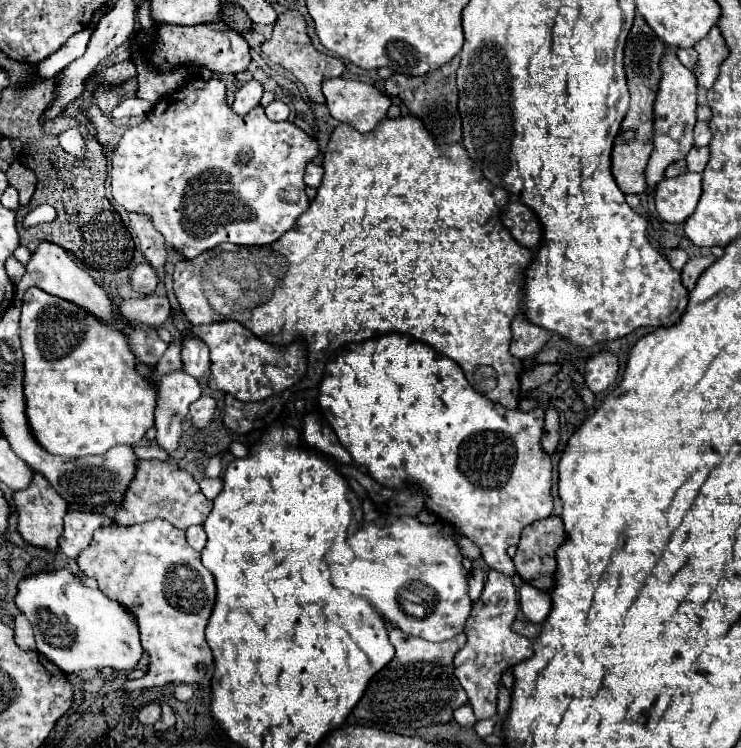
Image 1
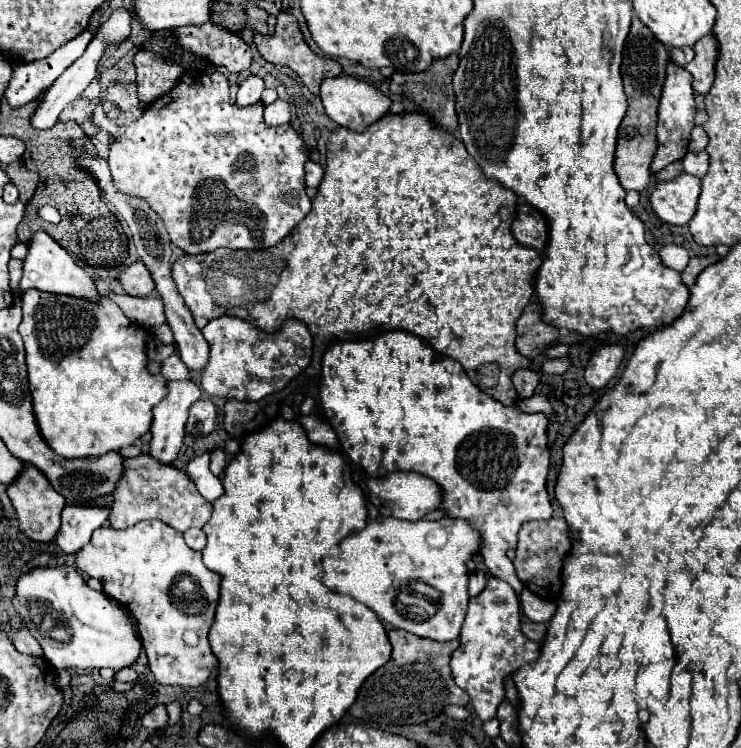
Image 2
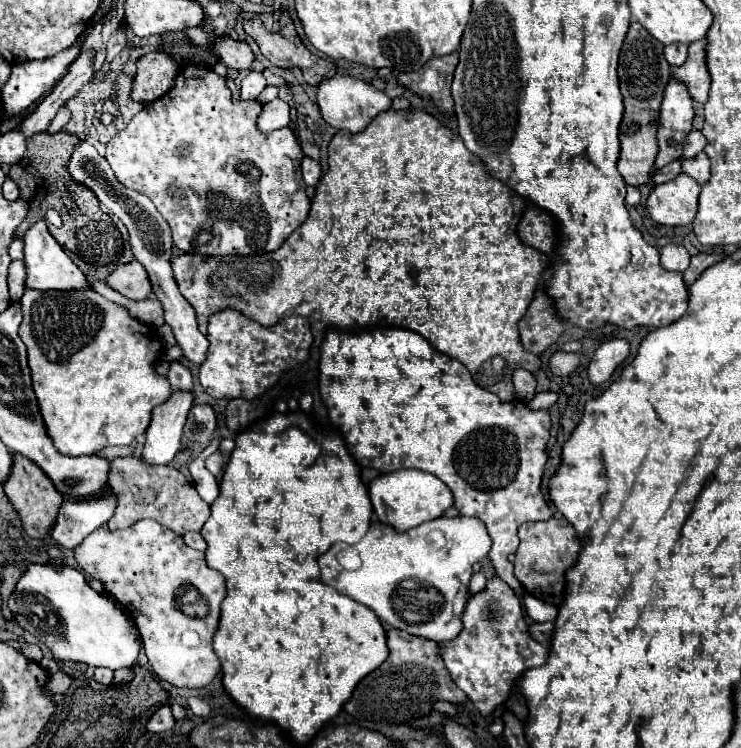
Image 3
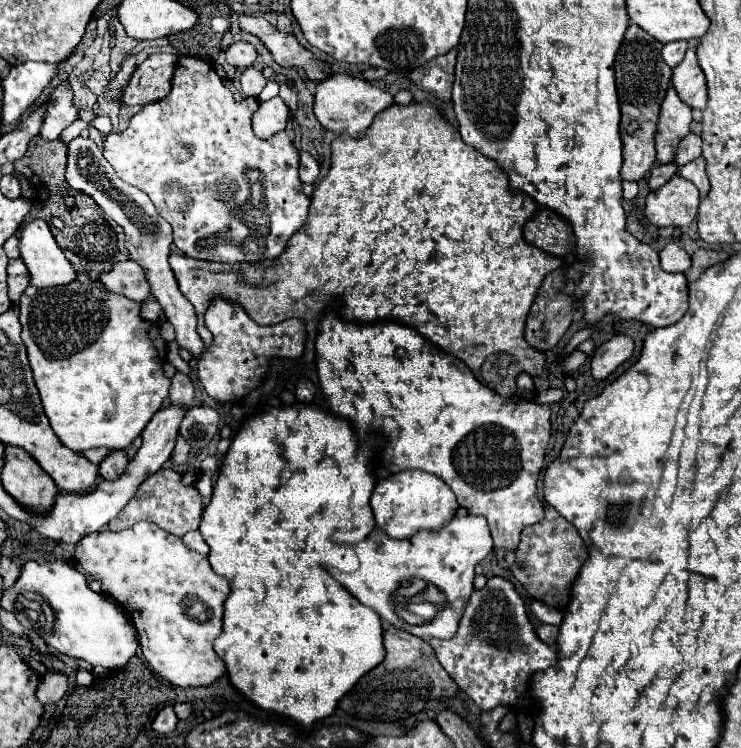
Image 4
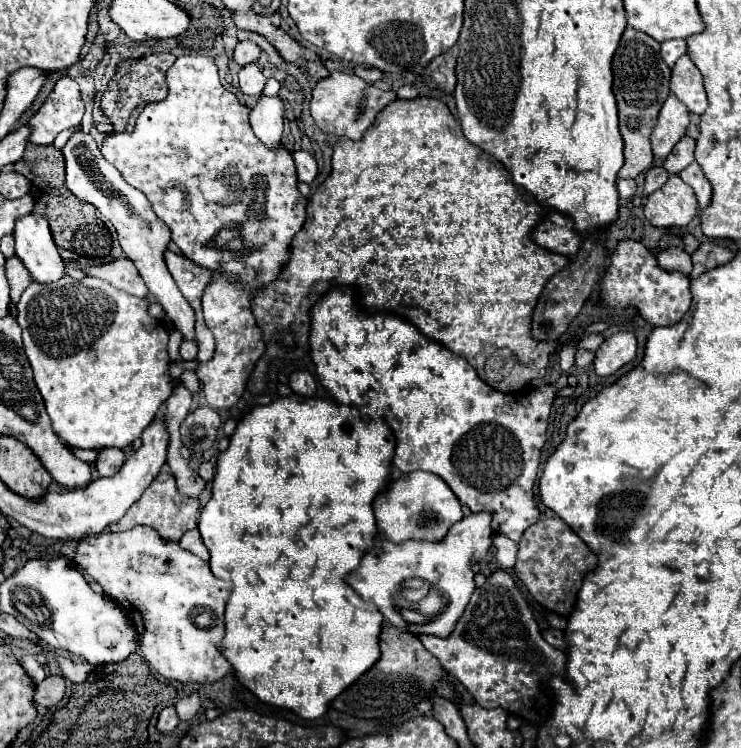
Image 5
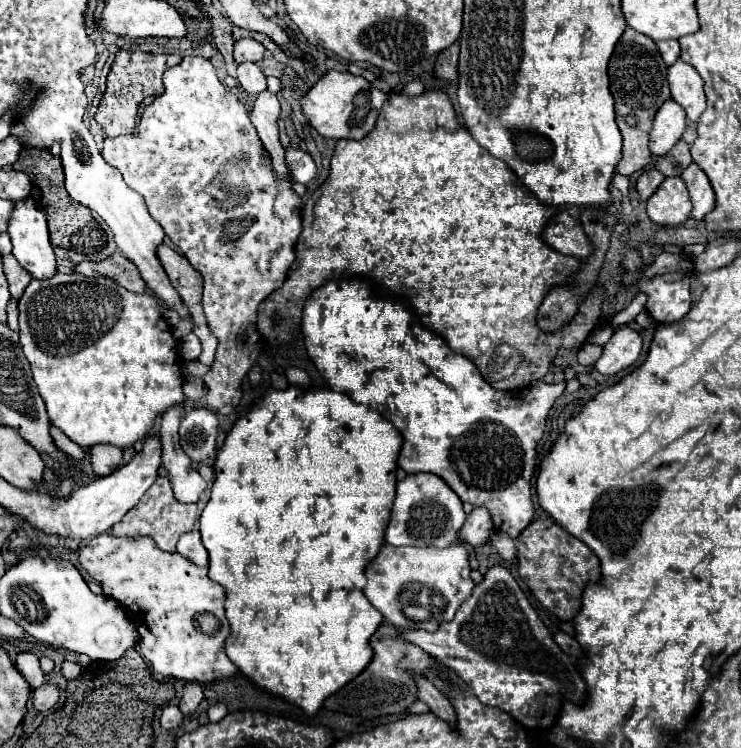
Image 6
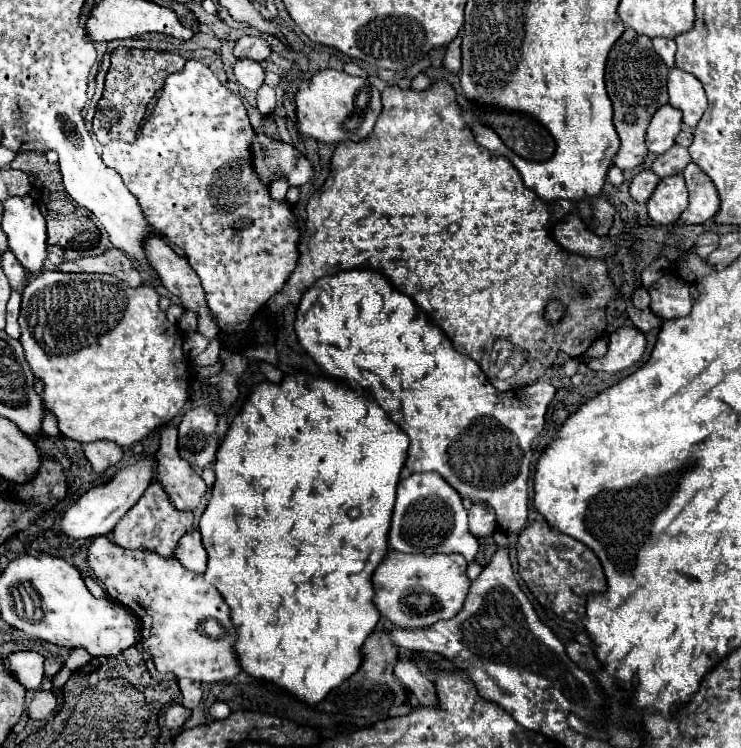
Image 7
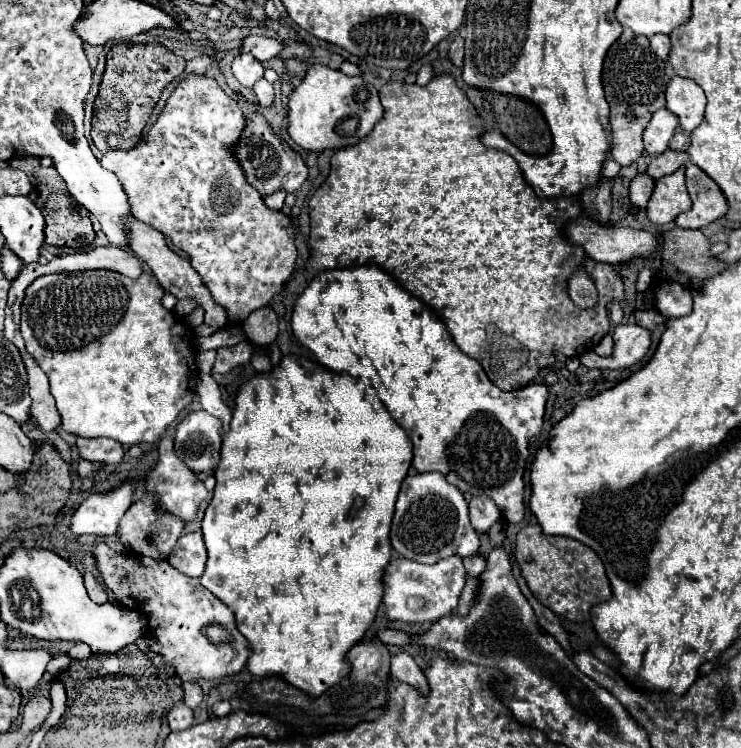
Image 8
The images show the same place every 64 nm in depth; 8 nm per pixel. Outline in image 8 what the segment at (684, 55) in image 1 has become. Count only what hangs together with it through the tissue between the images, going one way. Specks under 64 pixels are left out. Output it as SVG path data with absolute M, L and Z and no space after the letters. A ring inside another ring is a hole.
M656 34L650 38L650 46L652 50L664 60L668 62L668 54L670 54L670 38L666 34Z

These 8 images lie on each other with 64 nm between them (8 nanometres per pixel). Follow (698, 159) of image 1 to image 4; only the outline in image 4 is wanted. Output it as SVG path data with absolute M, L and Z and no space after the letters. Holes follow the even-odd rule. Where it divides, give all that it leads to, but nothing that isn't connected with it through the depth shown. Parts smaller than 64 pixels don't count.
M698 156L690 164L684 164L678 172L686 180L692 180L694 186L700 190L700 194L706 196L706 192L710 190L710 182L708 182L708 174L706 174L706 160L704 160L704 156Z

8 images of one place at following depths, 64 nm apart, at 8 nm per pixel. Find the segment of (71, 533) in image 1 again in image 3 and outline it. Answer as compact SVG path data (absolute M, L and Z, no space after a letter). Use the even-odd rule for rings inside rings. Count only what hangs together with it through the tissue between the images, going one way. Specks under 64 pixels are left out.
M106 494L98 500L66 500L58 512L56 524L50 536L68 550L74 550L96 528L106 524L116 510L114 494Z

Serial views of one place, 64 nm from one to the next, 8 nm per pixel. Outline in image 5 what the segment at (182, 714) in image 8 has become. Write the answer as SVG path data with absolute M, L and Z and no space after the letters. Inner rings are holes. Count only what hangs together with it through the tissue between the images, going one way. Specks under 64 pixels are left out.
M168 706L168 708L164 708L164 710L160 712L158 722L156 722L156 728L158 728L160 732L172 732L172 730L178 726L178 722L180 722L180 718L176 716L174 706Z

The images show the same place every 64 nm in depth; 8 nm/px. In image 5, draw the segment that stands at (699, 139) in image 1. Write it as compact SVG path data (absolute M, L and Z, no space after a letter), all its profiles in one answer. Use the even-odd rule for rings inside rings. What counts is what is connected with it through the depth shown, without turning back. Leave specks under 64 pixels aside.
M684 136L674 150L668 154L668 158L662 162L664 168L668 168L670 174L678 174L682 172L682 168L686 168L688 164L694 162L694 148L696 148L696 140L690 136Z

